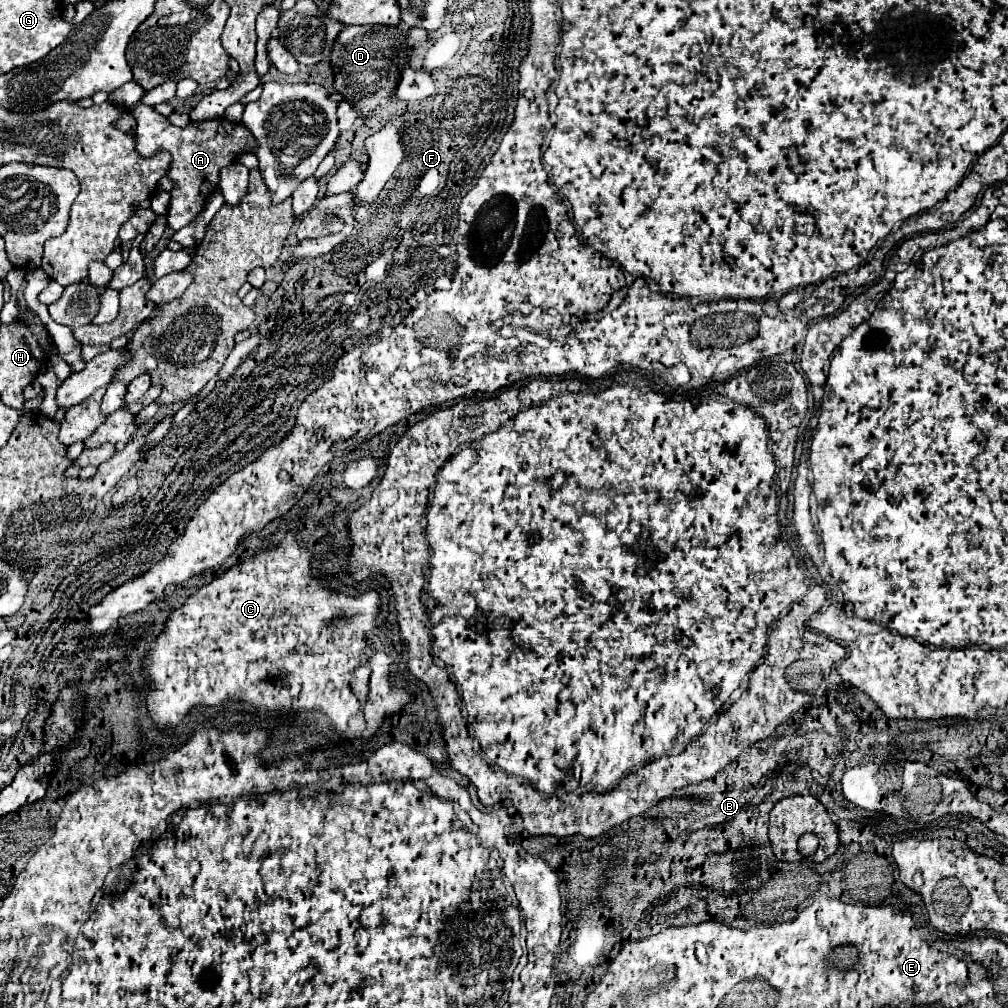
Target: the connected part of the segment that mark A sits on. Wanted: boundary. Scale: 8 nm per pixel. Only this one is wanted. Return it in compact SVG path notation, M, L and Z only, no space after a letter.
M135 104L131 106L131 114L137 120L135 132L135 150L141 156L155 156L159 150L171 154L171 166L167 170L167 178L175 184L167 208L167 226L171 230L181 230L189 222L193 222L203 210L207 198L217 190L221 180L221 170L237 162L237 158L245 152L255 152L257 138L243 126L241 122L231 122L225 116L201 122L189 122L185 128L173 126L165 116L157 114L149 106Z

